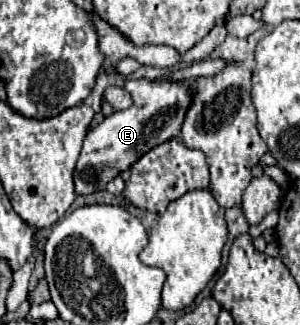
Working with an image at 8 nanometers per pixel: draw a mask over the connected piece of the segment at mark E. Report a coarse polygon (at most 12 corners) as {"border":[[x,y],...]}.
{"border":[[132,81],[134,105],[86,133],[76,195],[106,189],[180,133],[186,83]]}

